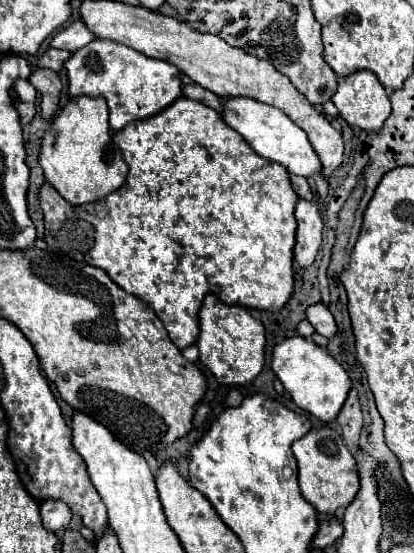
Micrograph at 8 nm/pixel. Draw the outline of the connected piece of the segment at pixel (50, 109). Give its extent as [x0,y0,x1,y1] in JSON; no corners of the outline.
[29,70,61,122]

